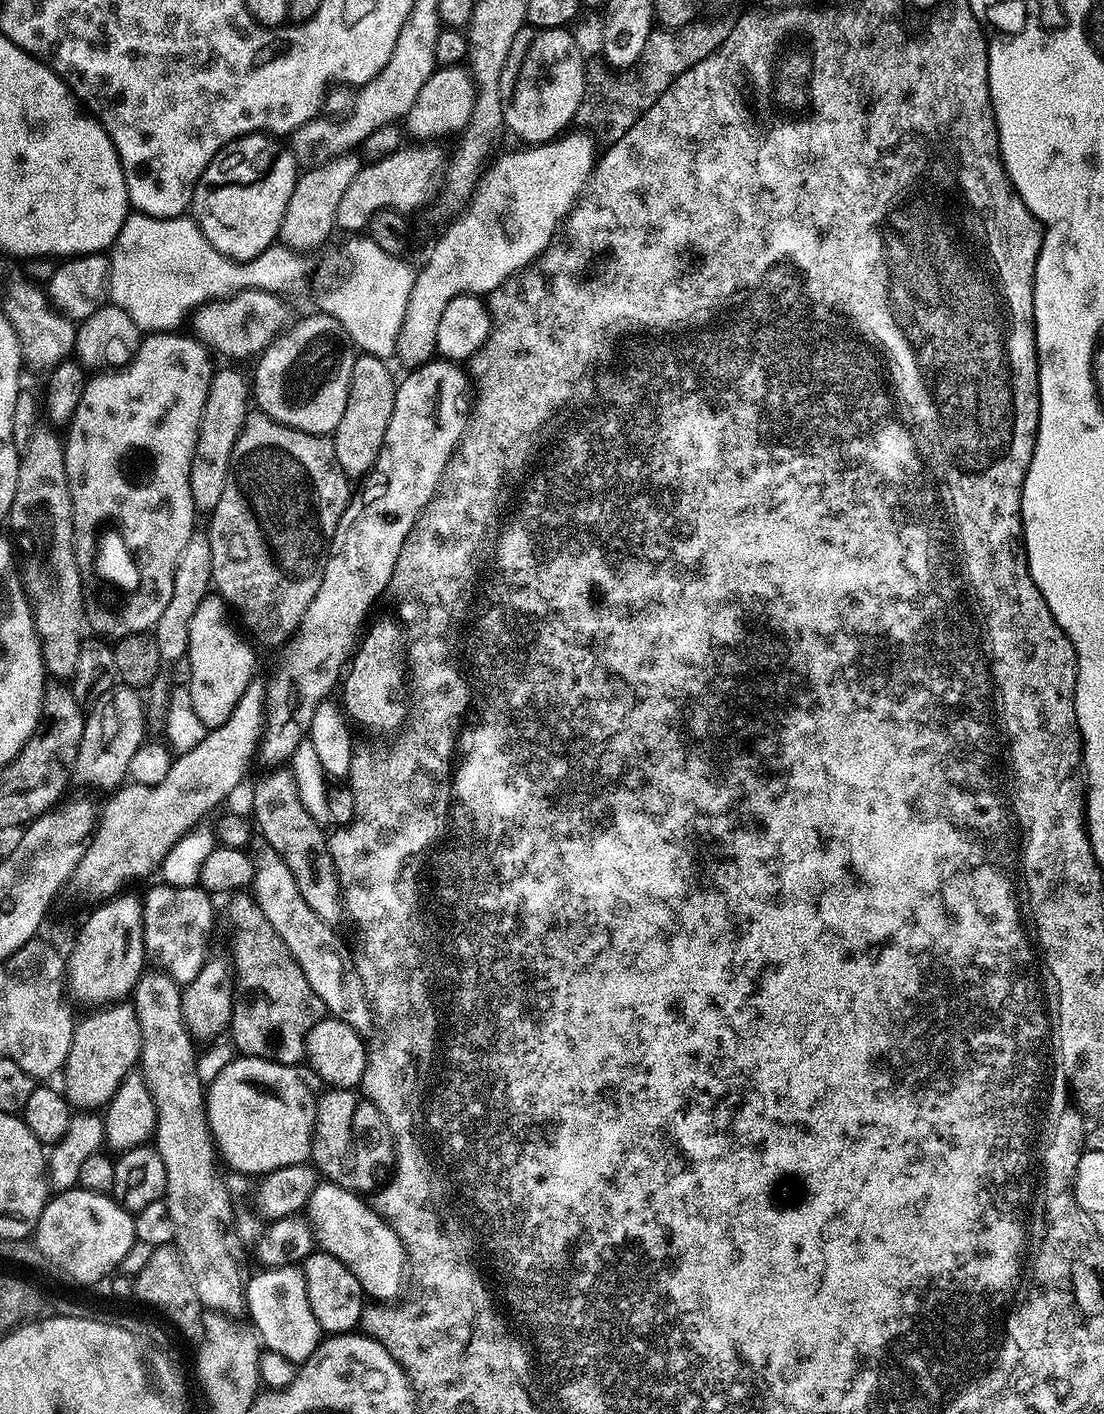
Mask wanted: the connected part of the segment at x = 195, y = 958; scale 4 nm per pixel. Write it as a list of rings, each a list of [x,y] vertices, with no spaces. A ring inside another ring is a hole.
[[[158,882],[148,893],[143,893],[140,913],[144,927],[144,955],[181,986],[194,982],[204,965],[204,932],[212,928],[212,900],[213,897],[199,886],[176,887],[165,882]]]

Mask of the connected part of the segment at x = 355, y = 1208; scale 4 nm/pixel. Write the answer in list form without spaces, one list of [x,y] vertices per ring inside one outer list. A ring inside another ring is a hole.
[[[320,1182],[309,1196],[306,1205],[306,1219],[308,1225],[312,1227],[315,1243],[323,1251],[338,1258],[338,1262],[345,1264],[350,1270],[350,1274],[354,1274],[354,1278],[358,1278],[365,1293],[373,1301],[392,1302],[401,1295],[401,1293],[399,1294],[400,1283],[403,1282],[404,1276],[406,1280],[404,1244],[398,1238],[398,1234],[394,1234],[391,1226],[376,1213],[375,1207],[369,1201],[367,1204],[364,1200],[367,1199],[361,1198],[357,1193],[346,1190],[342,1186],[331,1182]]]

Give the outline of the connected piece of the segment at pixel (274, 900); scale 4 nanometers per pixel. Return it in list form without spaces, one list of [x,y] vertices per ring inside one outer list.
[[[257,839],[254,844],[256,852],[252,856],[253,874],[250,885],[251,895],[256,897],[258,906],[262,906],[262,914],[270,921],[270,926],[278,930],[278,938],[286,942],[286,950],[298,962],[302,974],[306,974],[306,982],[310,982],[310,990],[322,998],[325,1013],[329,1017],[346,1022],[355,1032],[364,1034],[373,1027],[372,1008],[368,1005],[368,997],[364,994],[362,978],[354,970],[350,952],[344,949],[340,936],[333,925],[328,924],[302,898],[298,890],[298,882],[294,882],[294,874],[290,874],[290,866],[282,862],[282,858],[264,841]]]

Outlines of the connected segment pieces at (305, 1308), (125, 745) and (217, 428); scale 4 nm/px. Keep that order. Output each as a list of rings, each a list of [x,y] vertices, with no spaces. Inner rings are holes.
[[[299,1267],[264,1268],[260,1273],[249,1275],[246,1290],[247,1319],[263,1347],[277,1352],[293,1366],[305,1363],[321,1342],[322,1333],[314,1310],[310,1310],[310,1298],[306,1298],[306,1282]]]
[[[115,683],[94,706],[87,709],[82,730],[82,742],[78,746],[78,758],[72,768],[75,783],[85,784],[88,788],[115,789],[125,783],[130,758],[134,750],[146,739],[144,733],[146,709],[141,693],[127,684]]]
[[[228,366],[213,371],[210,390],[206,394],[206,406],[202,410],[198,442],[194,446],[194,458],[190,462],[190,498],[194,498],[197,513],[210,514],[222,502],[222,490],[226,490],[226,478],[232,469],[230,458],[234,442],[242,430],[250,411],[250,380],[239,372],[239,367]]]

